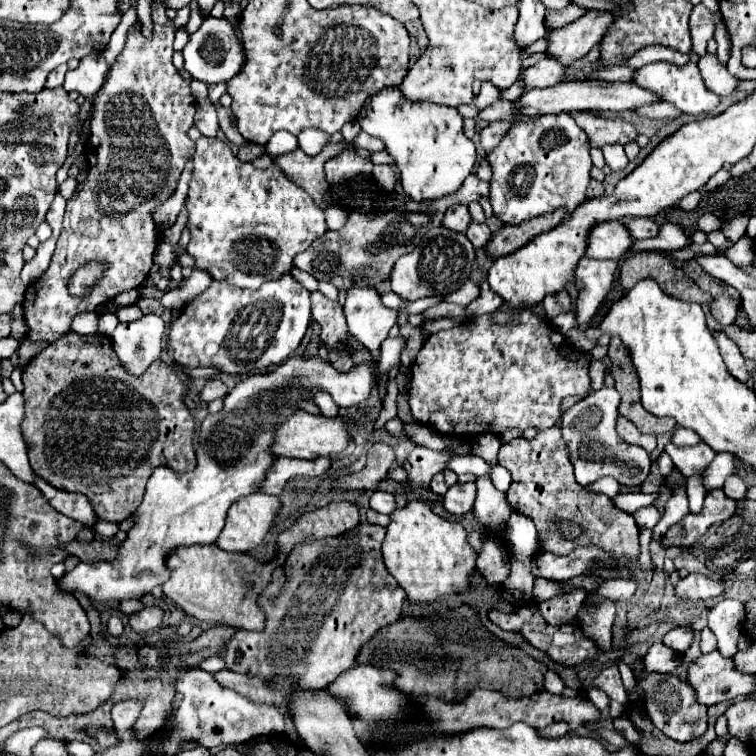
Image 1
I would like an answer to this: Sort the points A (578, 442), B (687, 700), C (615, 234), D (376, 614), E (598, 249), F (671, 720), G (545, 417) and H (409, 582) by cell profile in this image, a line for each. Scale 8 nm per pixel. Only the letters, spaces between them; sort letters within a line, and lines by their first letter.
A
B F
C E
D
G
H

